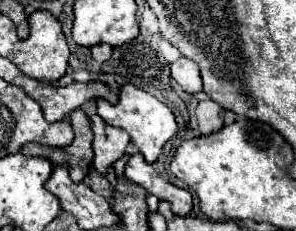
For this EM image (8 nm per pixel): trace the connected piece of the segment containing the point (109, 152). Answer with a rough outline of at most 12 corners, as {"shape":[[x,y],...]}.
{"shape":[[90,115],[94,169],[108,169],[126,155],[130,137]]}

